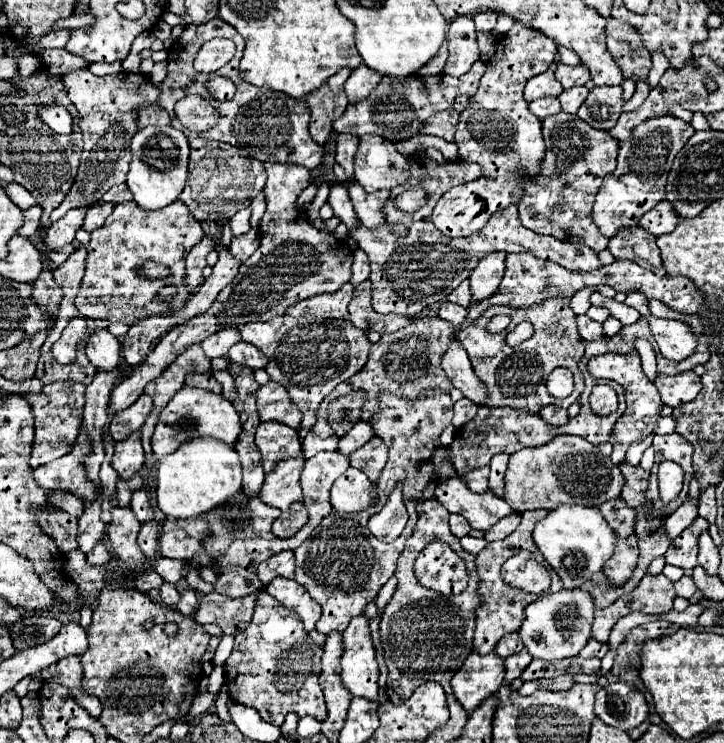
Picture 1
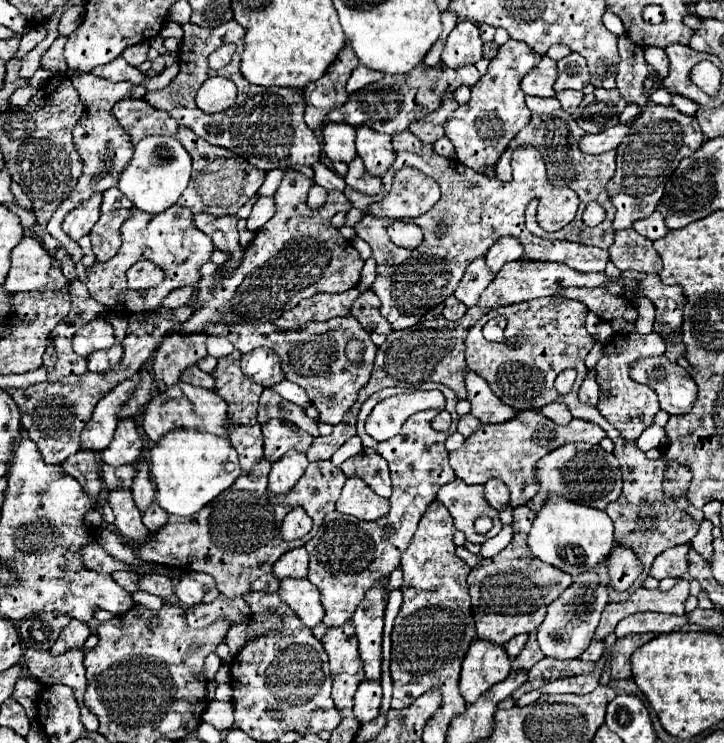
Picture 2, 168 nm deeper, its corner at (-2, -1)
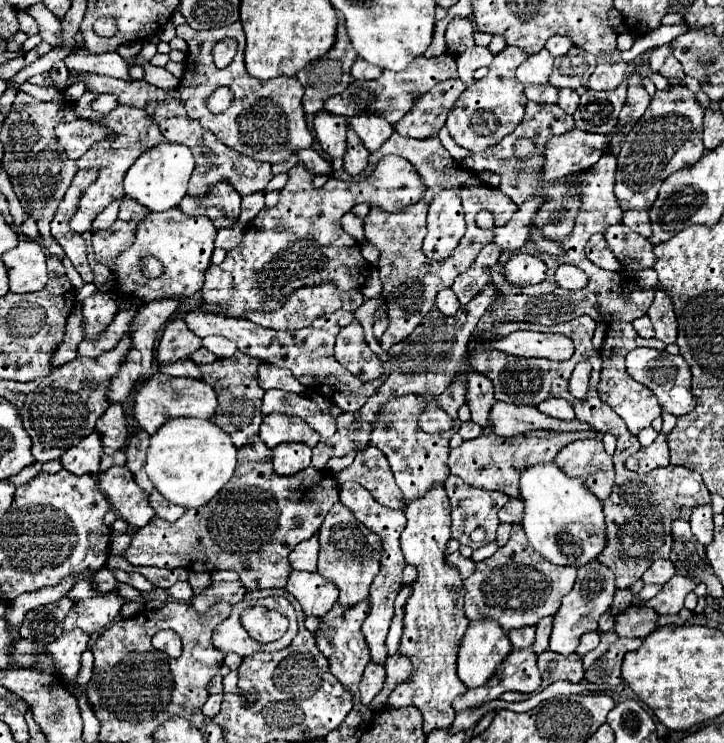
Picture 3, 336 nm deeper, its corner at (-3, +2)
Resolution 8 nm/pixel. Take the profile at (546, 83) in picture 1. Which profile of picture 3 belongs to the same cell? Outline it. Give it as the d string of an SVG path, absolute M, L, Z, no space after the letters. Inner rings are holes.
M542 49L536 55L530 55L516 71L516 79L522 81L524 85L544 85L548 83L548 75L552 71L552 55Z

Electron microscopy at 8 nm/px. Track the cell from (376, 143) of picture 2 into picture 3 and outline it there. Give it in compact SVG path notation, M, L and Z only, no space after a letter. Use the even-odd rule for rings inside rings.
M362 113L360 117L352 117L350 125L370 151L380 149L384 141L388 141L388 137L394 133L394 127L388 121L384 121L384 117L366 115L366 113Z

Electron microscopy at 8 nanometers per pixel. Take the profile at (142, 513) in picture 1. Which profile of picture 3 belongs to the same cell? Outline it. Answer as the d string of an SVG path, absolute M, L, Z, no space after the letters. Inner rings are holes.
M138 429L136 433L132 433L128 437L128 445L126 445L126 467L134 473L134 479L136 483L144 489L144 491L152 491L154 485L152 481L148 479L146 471L144 471L144 463L146 463L146 449L148 449L148 439L150 435L144 433L144 429Z

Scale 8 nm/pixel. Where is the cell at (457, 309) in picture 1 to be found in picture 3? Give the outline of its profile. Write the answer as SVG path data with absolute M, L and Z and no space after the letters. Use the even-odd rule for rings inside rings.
M442 289L436 295L436 307L444 313L444 315L456 315L456 311L460 309L460 301L456 299L452 289Z

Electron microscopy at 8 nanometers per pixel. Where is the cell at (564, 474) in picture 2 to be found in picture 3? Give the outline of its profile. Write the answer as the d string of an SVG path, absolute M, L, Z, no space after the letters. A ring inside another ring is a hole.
M600 439L574 441L566 445L554 461L568 477L584 477L586 485L600 501L610 497L614 485L614 463L604 451Z

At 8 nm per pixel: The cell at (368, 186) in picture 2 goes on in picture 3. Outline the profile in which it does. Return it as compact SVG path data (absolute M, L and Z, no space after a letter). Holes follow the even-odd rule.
M348 123L348 149L344 153L344 171L350 175L360 175L368 167L368 155L370 151L364 147L360 137L356 137Z

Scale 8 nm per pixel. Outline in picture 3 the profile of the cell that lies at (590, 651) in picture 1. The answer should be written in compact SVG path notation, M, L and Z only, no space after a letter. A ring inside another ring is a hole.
M584 633L584 635L580 637L580 645L578 645L576 653L578 653L580 657L584 657L586 653L590 653L590 651L596 649L596 647L598 647L598 633Z

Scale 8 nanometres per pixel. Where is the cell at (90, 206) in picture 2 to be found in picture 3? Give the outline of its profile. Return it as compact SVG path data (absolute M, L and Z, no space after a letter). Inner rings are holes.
M86 91L76 103L74 103L74 113L78 119L88 119L92 123L98 123L98 125L104 125L108 131L114 133L114 139L112 141L102 141L102 143L94 143L78 161L76 161L76 167L78 169L96 169L98 171L98 177L96 181L92 181L90 189L86 189L80 197L80 207L76 211L76 215L72 217L70 221L70 227L76 231L76 233L84 233L84 231L90 231L92 227L92 221L96 219L98 213L102 213L114 199L120 199L124 197L124 173L132 167L132 163L140 157L140 153L156 147L158 143L164 143L164 135L160 133L158 125L146 117L146 113L142 109L134 109L134 107L126 107L126 105L120 105L116 109L112 109L110 113L96 113L92 111L92 101L96 99L96 95L92 91Z

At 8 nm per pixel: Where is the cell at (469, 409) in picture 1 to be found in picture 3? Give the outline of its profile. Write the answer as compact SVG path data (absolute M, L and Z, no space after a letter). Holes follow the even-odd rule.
M468 421L468 423L462 423L462 427L460 427L458 433L462 435L464 441L468 441L468 439L474 439L474 437L480 437L482 435L482 427L476 425L474 421Z

